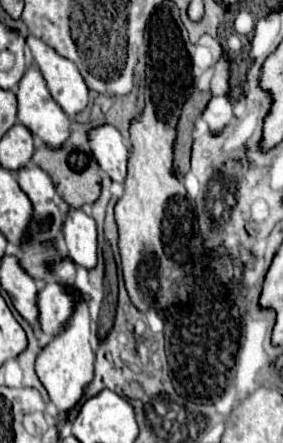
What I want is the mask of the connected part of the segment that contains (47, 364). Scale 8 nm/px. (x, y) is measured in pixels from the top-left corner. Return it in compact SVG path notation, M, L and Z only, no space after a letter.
M77 302L77 310L73 310L73 318L69 318L69 326L65 326L65 330L61 330L61 334L57 334L57 338L53 338L39 352L37 362L35 362L37 376L47 388L51 402L57 406L61 424L65 422L67 410L73 408L81 400L83 388L93 380L95 352L91 350L89 338L91 338L91 320L89 320L87 302Z

